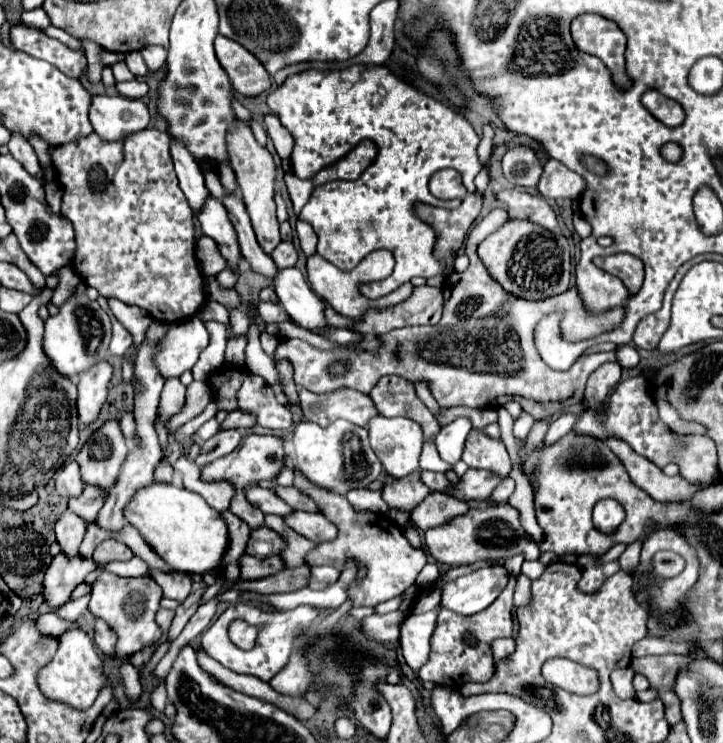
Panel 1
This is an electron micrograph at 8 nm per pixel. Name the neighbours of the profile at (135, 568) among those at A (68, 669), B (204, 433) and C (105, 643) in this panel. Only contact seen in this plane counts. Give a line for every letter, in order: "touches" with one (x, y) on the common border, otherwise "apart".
A: apart
B: apart
C: apart

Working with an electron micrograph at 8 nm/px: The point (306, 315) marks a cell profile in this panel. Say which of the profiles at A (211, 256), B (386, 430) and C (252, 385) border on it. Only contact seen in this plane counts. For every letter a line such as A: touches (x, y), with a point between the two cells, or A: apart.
A: apart
B: apart
C: apart

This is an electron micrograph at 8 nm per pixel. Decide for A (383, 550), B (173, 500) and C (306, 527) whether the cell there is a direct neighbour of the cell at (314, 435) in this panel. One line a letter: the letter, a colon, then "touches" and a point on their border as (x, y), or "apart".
A: touches (318, 485)
B: apart
C: apart

